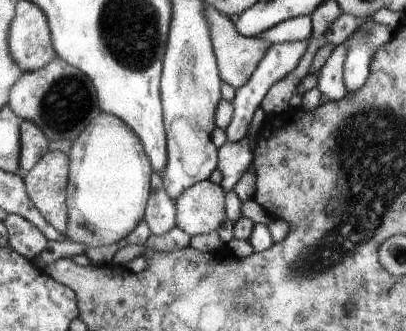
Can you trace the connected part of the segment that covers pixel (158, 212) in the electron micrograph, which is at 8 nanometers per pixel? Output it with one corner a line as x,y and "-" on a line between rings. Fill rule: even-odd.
153,172
151,175
151,197
145,209
144,220
147,221
150,231
155,236
167,234
177,225
176,201
165,190
162,175

